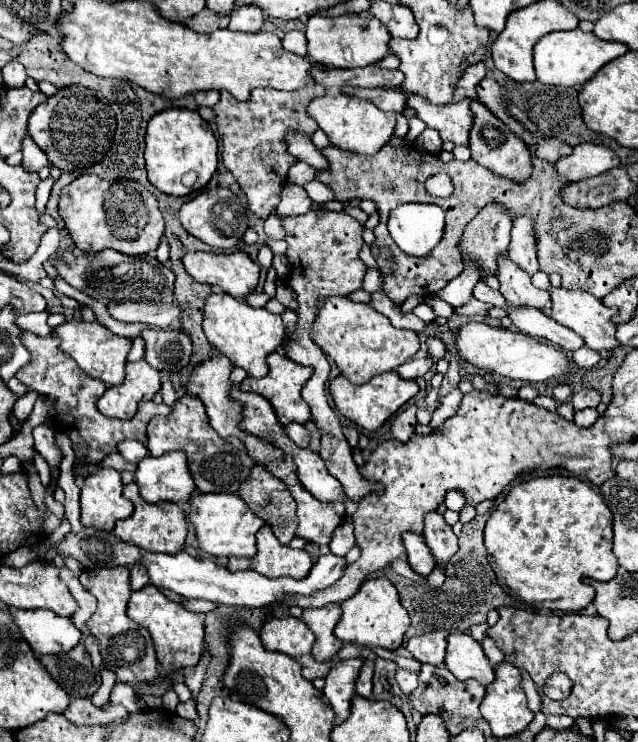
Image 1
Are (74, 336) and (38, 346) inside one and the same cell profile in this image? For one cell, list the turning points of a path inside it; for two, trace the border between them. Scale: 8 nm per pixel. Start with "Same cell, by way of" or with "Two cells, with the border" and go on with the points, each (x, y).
Two cells, with the border (55, 330), (57, 338), (60, 338), (60, 349), (65, 354), (70, 355), (85, 374), (100, 379), (101, 382), (106, 384), (107, 388)

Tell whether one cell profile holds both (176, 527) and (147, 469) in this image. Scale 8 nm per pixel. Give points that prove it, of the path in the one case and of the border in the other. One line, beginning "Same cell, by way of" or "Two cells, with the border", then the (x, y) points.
Two cells, with the border (135, 481), (137, 483), (137, 486), (139, 487), (141, 498), (144, 498), (144, 501), (147, 501), (148, 503), (161, 503), (164, 501), (178, 502)

